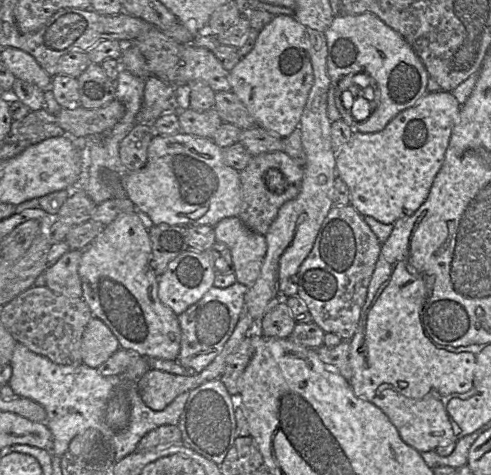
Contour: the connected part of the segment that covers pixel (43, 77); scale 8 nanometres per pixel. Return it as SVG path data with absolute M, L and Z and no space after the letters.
M13 47L1 49L1 60L17 79L38 86L43 92L51 90L51 79L28 53Z

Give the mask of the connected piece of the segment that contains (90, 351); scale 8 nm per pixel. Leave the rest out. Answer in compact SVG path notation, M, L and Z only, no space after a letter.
M92 317L82 335L82 361L97 369L120 347L111 330L98 318Z

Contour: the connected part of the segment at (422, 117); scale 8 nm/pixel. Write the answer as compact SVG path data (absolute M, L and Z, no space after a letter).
M427 92L412 107L398 113L381 131L353 131L349 141L336 154L336 174L349 189L350 205L360 215L372 217L384 224L394 224L412 215L427 198L433 180L443 163L460 106L451 92Z

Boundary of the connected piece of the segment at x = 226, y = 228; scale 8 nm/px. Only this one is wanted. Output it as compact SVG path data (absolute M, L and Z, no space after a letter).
M227 217L220 220L214 227L216 241L226 244L231 250L233 272L237 281L251 287L260 275L261 267L267 252L267 242L263 234L248 228L238 217Z

